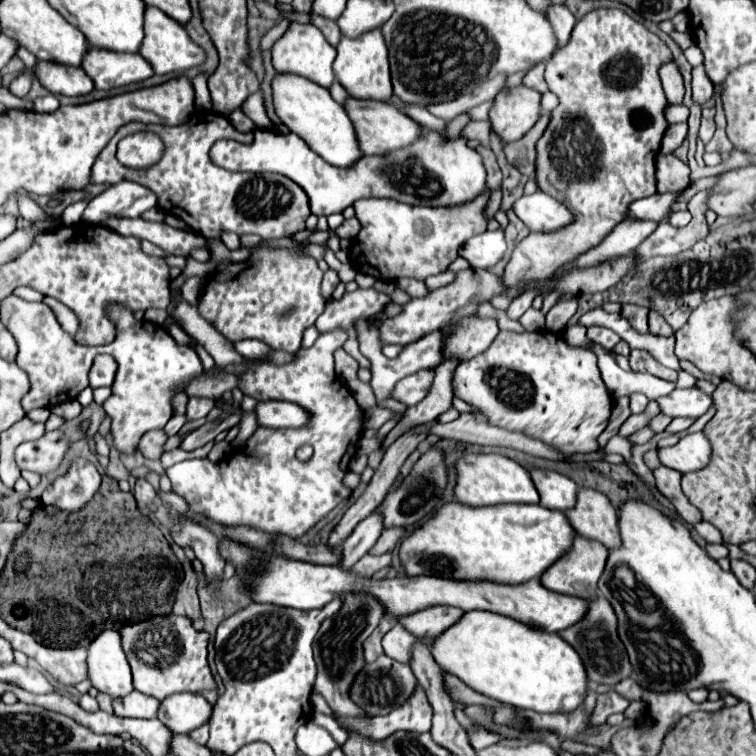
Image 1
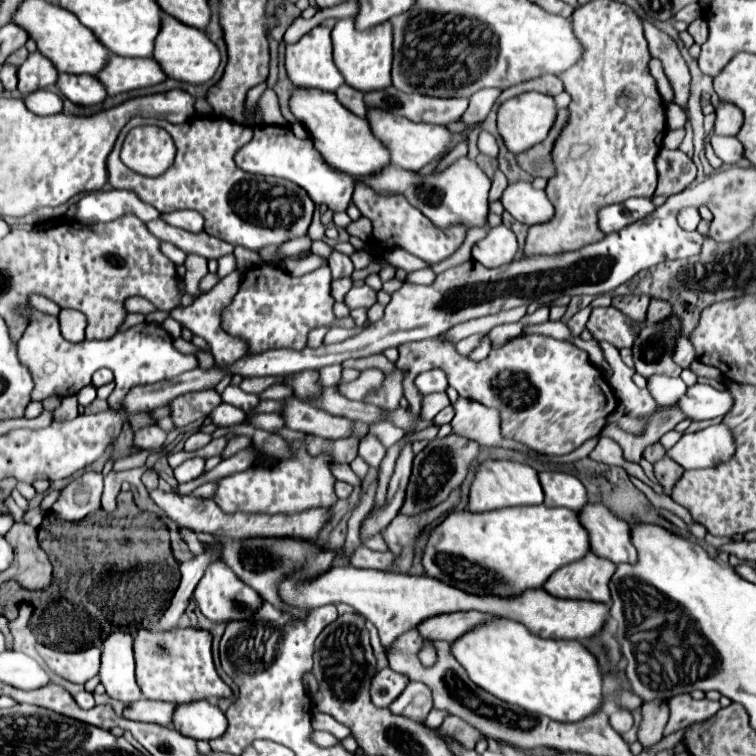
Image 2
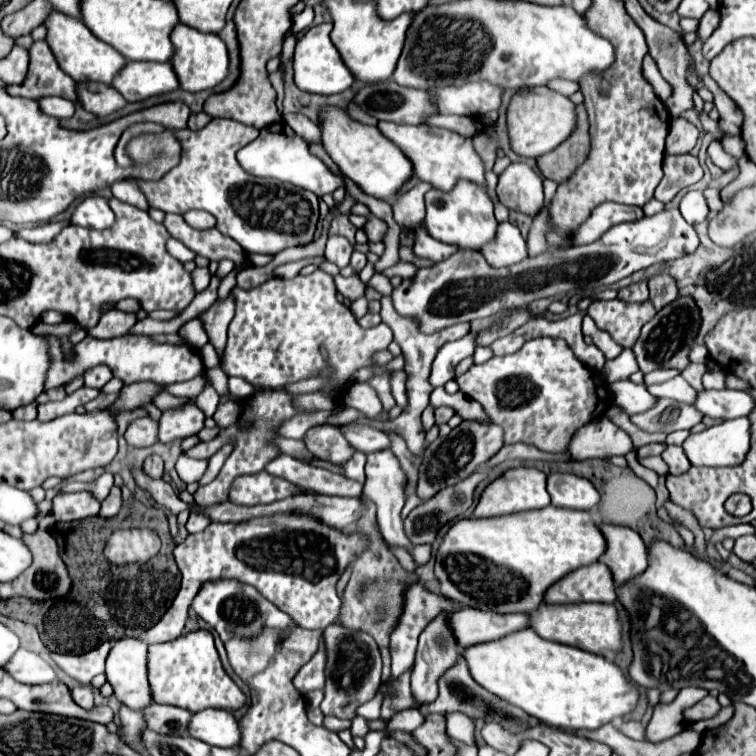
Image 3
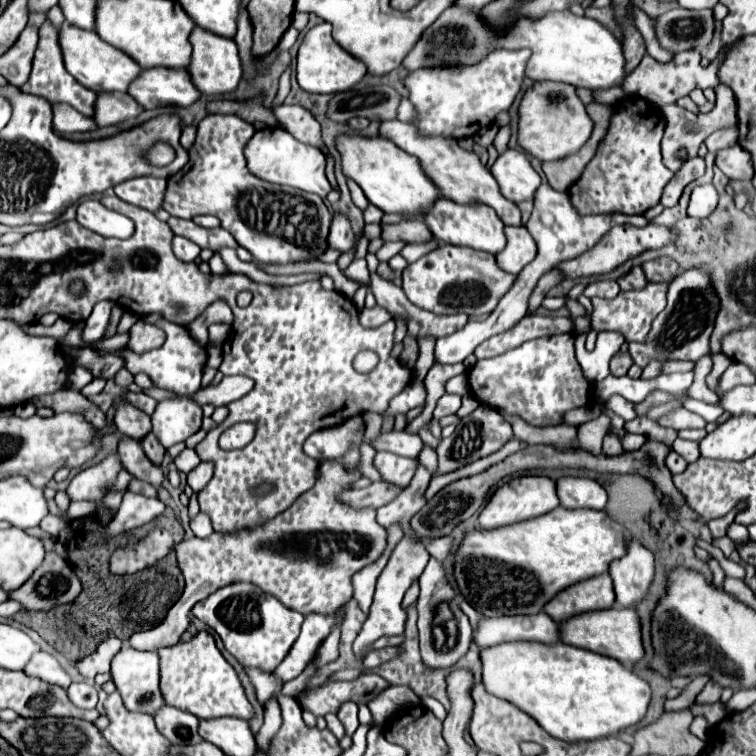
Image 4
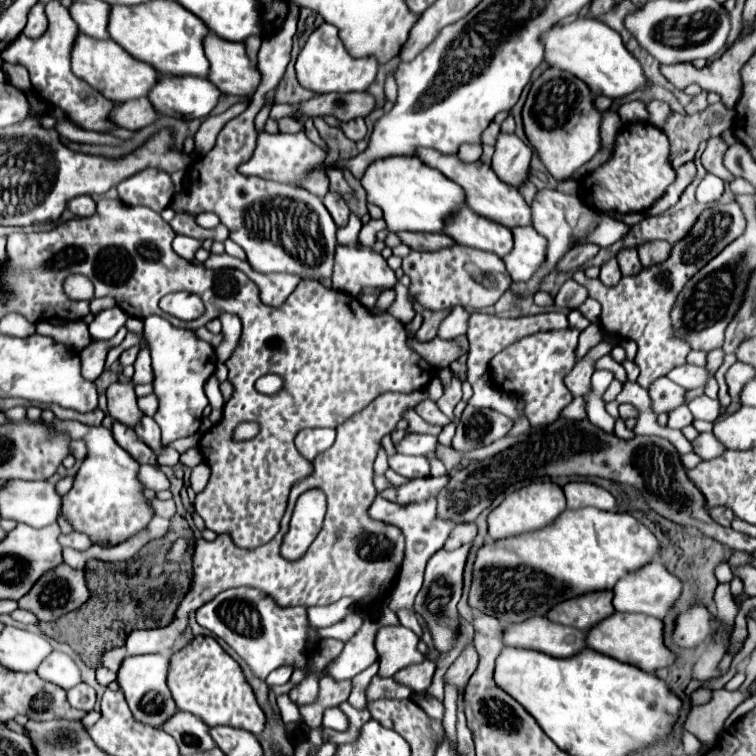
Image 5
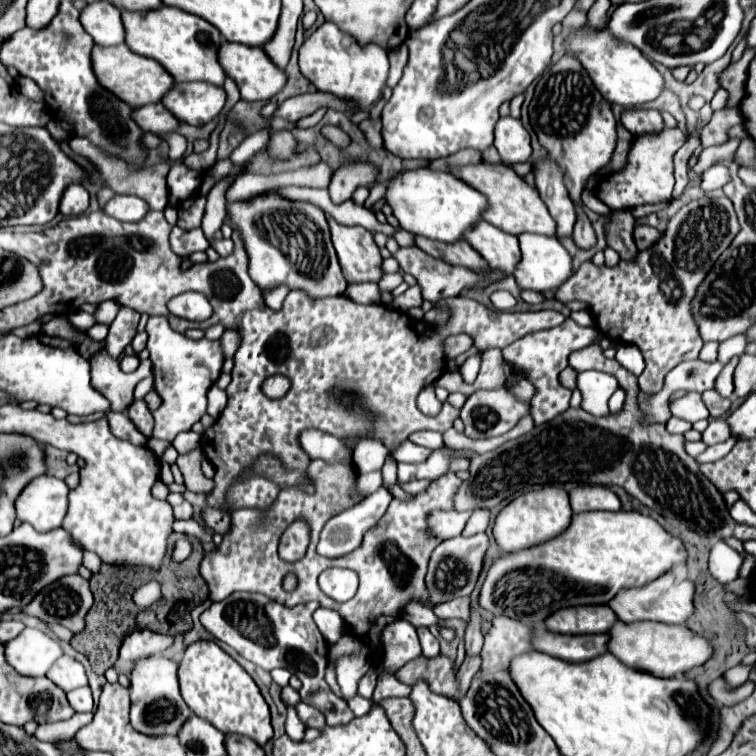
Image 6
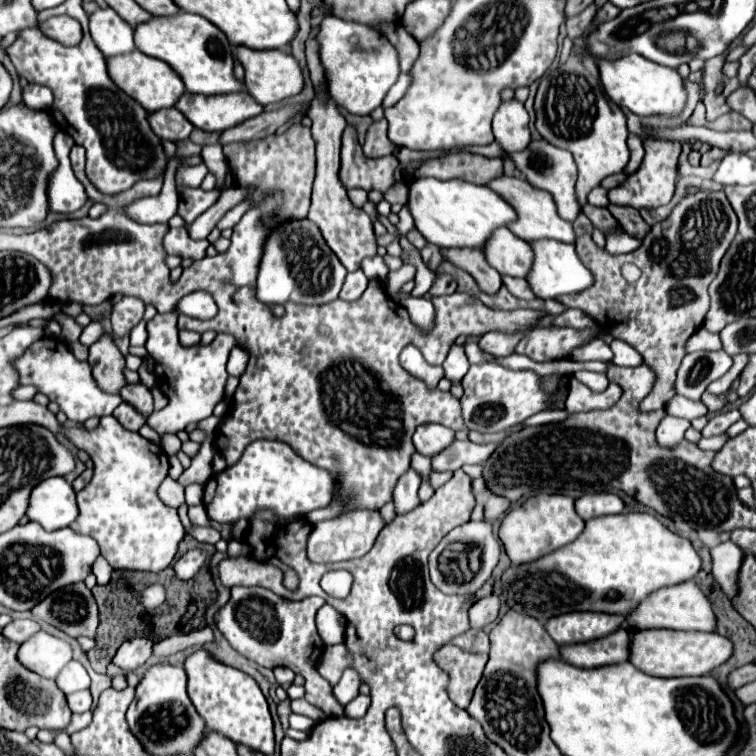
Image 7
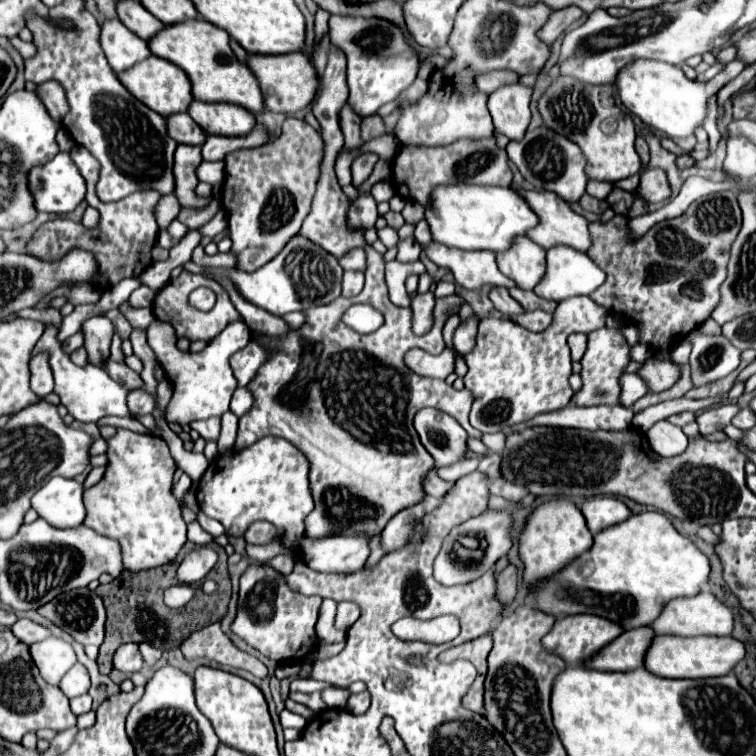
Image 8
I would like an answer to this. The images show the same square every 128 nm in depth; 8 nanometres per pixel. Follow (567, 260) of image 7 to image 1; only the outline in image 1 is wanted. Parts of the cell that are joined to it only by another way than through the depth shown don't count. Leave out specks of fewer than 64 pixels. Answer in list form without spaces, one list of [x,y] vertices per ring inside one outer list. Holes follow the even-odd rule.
[[[502,228],[494,232],[486,230],[468,240],[468,244],[464,244],[464,248],[460,250],[460,256],[464,256],[472,268],[492,268],[502,260],[506,248],[508,246]]]

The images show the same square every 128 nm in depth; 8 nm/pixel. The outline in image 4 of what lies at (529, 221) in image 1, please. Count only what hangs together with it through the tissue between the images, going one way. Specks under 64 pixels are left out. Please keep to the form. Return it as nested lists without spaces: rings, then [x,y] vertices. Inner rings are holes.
[[[508,148],[498,156],[490,168],[492,176],[500,184],[500,190],[506,198],[520,204],[522,200],[532,200],[536,188],[540,186],[540,176],[530,166],[526,152]]]

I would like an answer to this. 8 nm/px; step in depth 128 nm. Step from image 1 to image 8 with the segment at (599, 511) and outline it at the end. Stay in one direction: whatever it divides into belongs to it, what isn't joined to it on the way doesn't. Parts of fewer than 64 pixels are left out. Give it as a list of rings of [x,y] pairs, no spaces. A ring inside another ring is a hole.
[[[704,590],[700,592],[700,596],[672,600],[672,604],[664,608],[660,620],[656,620],[652,628],[656,628],[656,632],[660,634],[670,634],[670,636],[732,636],[734,614],[710,590]]]

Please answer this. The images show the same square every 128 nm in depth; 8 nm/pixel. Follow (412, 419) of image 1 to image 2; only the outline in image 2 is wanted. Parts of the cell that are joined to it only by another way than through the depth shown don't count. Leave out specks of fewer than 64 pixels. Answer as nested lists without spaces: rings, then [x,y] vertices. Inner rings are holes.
[[[472,334],[472,336],[468,336],[468,338],[462,338],[462,340],[456,344],[456,350],[458,350],[462,356],[468,356],[470,350],[476,348],[476,344],[480,344],[482,336],[486,336],[486,334]],[[442,392],[442,394],[430,394],[430,396],[426,396],[426,398],[422,400],[420,418],[426,420],[426,422],[430,422],[430,420],[432,420],[442,408],[446,408],[448,404],[450,404],[450,400],[448,400],[446,392]]]

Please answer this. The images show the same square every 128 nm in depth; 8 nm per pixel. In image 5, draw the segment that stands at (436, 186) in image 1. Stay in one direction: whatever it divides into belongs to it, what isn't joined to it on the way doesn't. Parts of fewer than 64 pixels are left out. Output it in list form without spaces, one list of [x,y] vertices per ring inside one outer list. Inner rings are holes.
[[[262,132],[258,136],[258,144],[252,158],[240,164],[238,170],[244,176],[258,176],[264,180],[274,180],[274,182],[284,182],[284,184],[298,182],[302,188],[322,198],[328,192],[328,176],[322,170],[318,170],[318,166],[324,162],[324,156],[326,152],[318,144],[314,144],[304,132],[298,132],[298,134]],[[464,208],[464,212],[460,212],[460,216],[452,220],[452,224],[448,224],[446,234],[452,236],[462,246],[494,252],[500,258],[504,258],[514,246],[512,232],[508,228],[502,228],[492,220],[476,216],[470,208]]]

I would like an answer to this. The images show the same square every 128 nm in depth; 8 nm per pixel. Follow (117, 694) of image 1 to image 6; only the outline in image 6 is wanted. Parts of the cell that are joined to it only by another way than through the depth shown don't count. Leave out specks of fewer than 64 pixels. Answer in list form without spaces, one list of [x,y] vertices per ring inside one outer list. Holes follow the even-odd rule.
[[[148,656],[134,664],[130,674],[130,698],[130,724],[146,736],[176,736],[192,716],[192,710],[180,696],[178,664],[164,656]]]

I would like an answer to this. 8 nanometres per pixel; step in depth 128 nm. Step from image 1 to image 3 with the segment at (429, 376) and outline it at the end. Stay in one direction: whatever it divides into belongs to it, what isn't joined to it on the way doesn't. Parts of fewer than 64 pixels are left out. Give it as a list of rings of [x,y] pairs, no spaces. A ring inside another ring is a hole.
[[[468,332],[464,338],[446,342],[438,350],[438,354],[432,362],[432,374],[430,374],[430,384],[434,388],[444,386],[448,380],[452,380],[456,364],[474,354],[474,350],[478,346],[476,340],[478,340],[478,332]]]

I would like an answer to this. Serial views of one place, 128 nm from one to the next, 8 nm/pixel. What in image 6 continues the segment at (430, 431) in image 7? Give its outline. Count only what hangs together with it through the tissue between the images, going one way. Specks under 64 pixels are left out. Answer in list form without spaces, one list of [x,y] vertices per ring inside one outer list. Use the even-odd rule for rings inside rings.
[[[422,430],[422,432],[414,432],[410,436],[410,440],[418,446],[424,446],[424,448],[430,448],[430,450],[436,450],[436,448],[442,448],[444,446],[444,436],[440,432],[430,432],[430,430]]]

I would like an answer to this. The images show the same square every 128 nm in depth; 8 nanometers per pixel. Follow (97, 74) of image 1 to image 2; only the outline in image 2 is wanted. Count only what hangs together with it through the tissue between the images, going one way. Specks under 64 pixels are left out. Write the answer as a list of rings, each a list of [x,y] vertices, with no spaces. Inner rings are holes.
[[[114,54],[112,60],[108,60],[108,68],[100,72],[100,80],[104,80],[110,96],[148,88],[166,78],[168,76],[154,58],[120,58]]]

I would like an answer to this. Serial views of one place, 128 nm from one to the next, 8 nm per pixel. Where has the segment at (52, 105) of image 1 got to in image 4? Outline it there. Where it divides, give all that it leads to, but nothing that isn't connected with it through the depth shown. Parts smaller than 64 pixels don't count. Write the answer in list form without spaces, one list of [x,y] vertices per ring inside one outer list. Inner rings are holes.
[[[54,104],[53,128],[62,134],[72,134],[72,132],[94,132],[98,130],[98,124],[94,124],[92,118],[82,116],[78,110],[74,110],[68,104]]]

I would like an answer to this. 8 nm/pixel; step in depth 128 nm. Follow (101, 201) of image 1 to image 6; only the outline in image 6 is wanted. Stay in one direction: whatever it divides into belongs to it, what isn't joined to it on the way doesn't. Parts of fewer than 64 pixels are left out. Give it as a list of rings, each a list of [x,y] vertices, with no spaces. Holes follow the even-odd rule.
[[[70,184],[62,198],[60,198],[60,212],[70,216],[70,214],[82,214],[88,208],[88,192],[82,184]]]

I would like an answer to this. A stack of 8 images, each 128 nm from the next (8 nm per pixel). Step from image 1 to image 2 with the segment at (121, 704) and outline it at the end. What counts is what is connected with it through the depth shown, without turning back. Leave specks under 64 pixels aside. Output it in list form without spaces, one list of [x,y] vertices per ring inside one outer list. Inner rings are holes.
[[[142,698],[142,700],[138,700],[136,704],[130,704],[124,710],[124,718],[138,720],[138,722],[152,722],[152,724],[160,724],[160,726],[172,728],[174,710],[176,710],[176,704],[150,702],[150,700]]]

